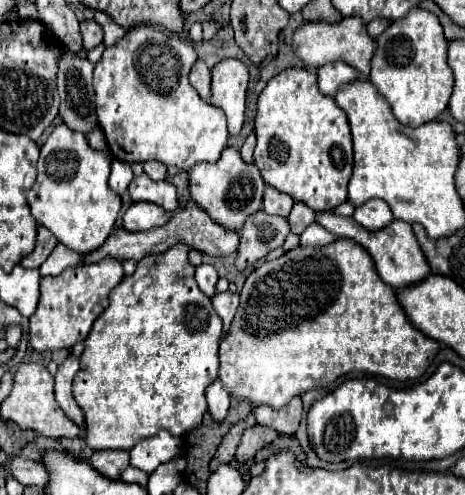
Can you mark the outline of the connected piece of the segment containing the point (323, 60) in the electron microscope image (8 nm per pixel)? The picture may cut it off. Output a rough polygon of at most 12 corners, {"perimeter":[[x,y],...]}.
{"perimeter":[[358,16],[304,22],[292,40],[306,68],[346,62],[368,76],[374,42]]}

